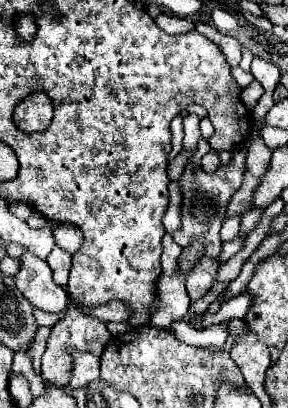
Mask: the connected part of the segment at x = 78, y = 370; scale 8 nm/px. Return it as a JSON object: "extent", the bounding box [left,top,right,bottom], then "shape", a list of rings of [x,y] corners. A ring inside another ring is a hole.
{"extent":[67,351,99,389],"shape":[[[67,351],[71,357],[71,379],[69,385],[73,389],[85,387],[87,383],[99,379],[99,357],[87,353],[87,351]]]}

